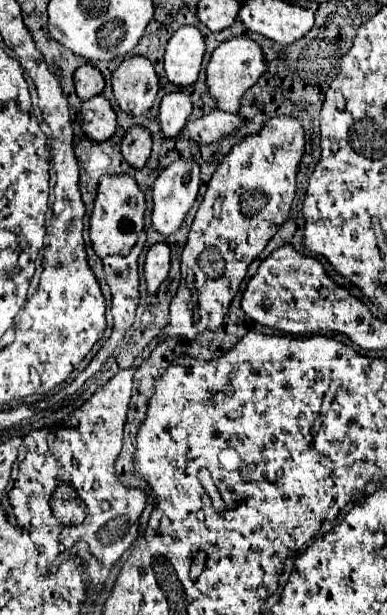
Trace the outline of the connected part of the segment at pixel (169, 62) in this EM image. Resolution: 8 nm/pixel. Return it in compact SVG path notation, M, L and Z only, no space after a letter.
M185 25L175 31L165 51L167 81L175 87L189 87L197 81L205 53L203 35L197 27Z

